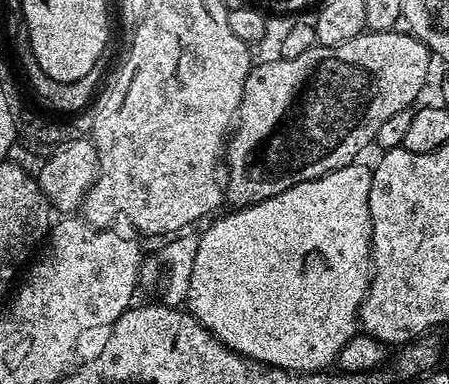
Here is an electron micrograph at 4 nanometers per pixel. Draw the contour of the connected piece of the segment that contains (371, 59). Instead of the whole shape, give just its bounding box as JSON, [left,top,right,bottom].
[224,30,432,208]

